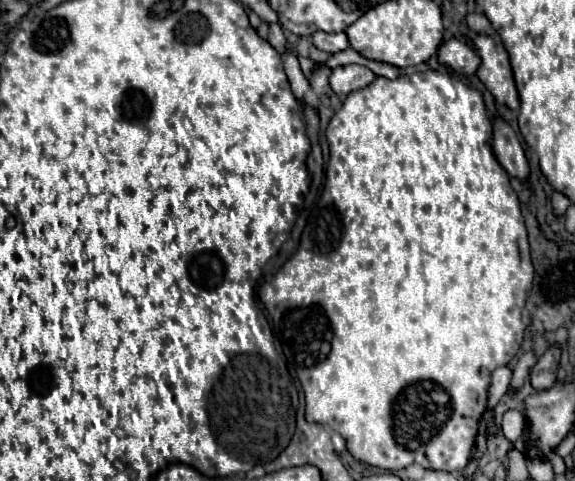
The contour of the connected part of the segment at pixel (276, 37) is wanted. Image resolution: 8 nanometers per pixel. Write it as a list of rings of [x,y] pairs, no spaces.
[[[269,23],[269,43],[279,51],[285,53],[287,51],[287,39],[283,35],[283,29],[279,23]]]

